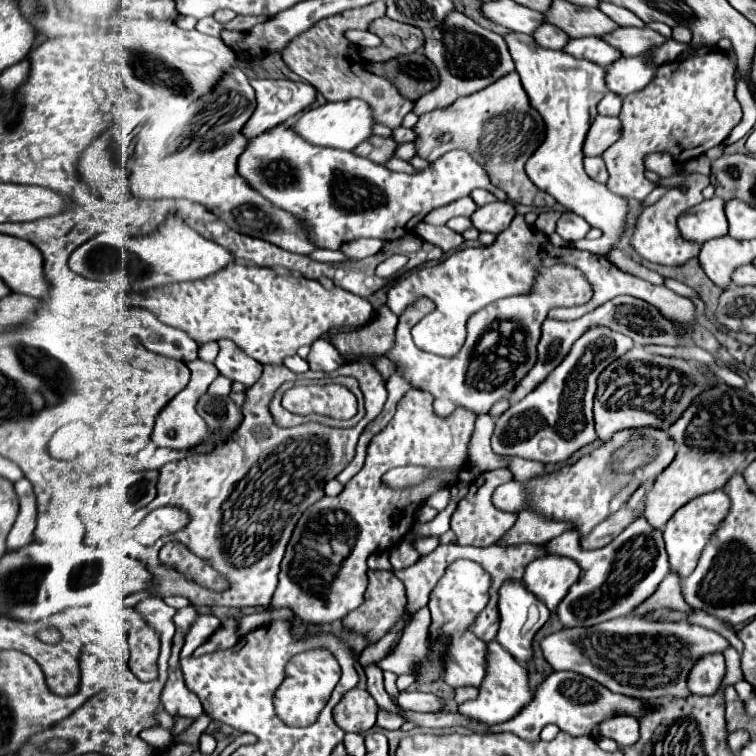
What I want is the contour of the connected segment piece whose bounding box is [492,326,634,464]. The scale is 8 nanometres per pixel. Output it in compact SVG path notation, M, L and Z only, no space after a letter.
M592 328L580 336L568 356L542 380L528 396L512 404L494 426L492 446L500 456L522 456L544 464L568 460L582 446L598 440L594 430L592 402L598 388L600 372L632 348L632 340L608 328Z

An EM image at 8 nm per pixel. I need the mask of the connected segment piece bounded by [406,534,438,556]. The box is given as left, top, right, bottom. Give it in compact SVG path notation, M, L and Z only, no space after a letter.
M408 534L406 538L414 544L414 548L420 552L420 556L430 554L430 552L438 546L438 538L418 538L418 540L416 540L412 534Z

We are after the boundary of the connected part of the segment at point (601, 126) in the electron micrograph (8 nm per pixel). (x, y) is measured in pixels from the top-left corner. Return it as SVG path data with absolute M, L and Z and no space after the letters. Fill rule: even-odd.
M598 116L586 136L584 154L586 156L602 156L602 152L612 146L622 136L622 124L618 118Z

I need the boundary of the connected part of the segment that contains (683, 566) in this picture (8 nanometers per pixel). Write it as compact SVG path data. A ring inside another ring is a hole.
M716 490L716 492L704 494L688 504L684 504L684 508L680 508L672 516L672 520L668 520L668 524L664 526L662 534L664 534L664 542L666 542L666 552L670 556L670 566L682 578L686 578L696 568L696 562L698 562L702 548L710 540L712 532L716 532L716 528L720 528L720 524L724 522L728 508L730 508L728 494L724 494L724 490Z

